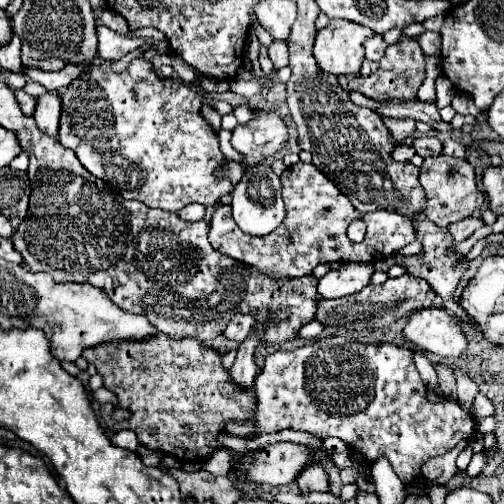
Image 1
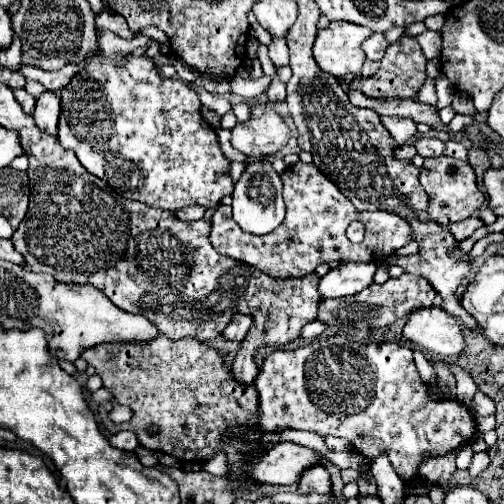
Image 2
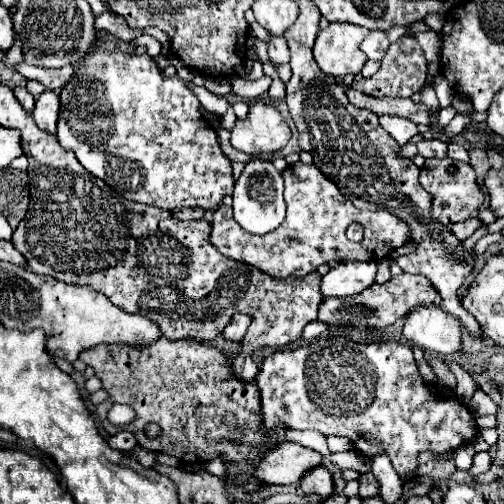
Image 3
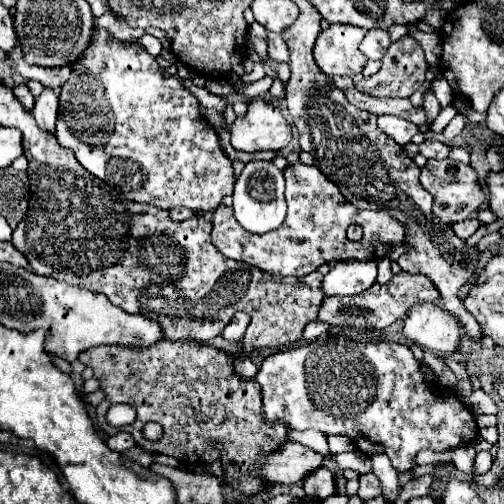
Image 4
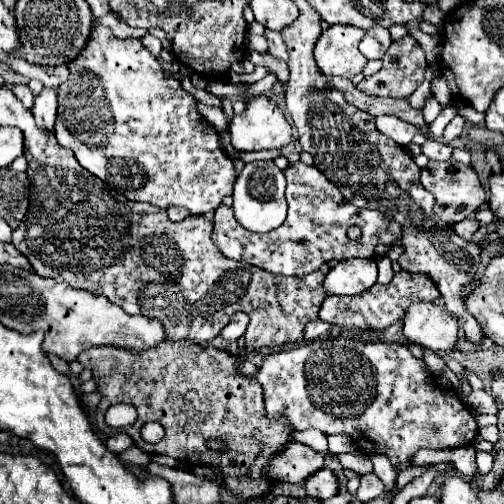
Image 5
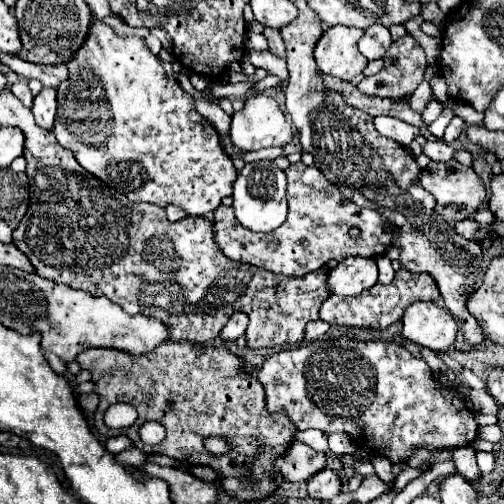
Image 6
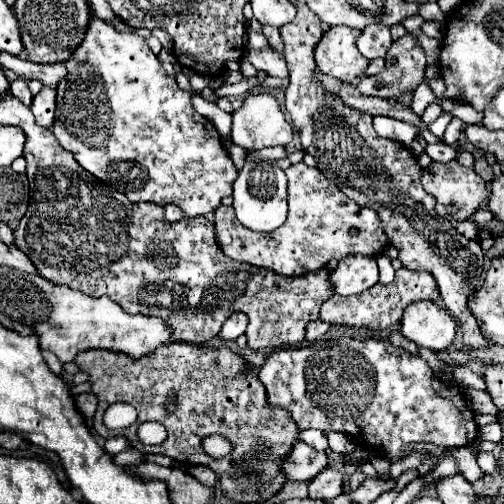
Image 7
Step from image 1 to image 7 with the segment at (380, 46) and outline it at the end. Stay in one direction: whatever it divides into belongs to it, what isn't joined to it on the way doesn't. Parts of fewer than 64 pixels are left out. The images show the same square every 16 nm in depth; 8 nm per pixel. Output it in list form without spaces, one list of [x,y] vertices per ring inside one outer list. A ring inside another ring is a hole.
[[[370,24],[368,28],[362,30],[362,36],[360,36],[358,42],[356,42],[358,50],[360,50],[368,60],[384,58],[384,54],[388,52],[390,44],[392,44],[390,28],[384,26],[384,24]]]

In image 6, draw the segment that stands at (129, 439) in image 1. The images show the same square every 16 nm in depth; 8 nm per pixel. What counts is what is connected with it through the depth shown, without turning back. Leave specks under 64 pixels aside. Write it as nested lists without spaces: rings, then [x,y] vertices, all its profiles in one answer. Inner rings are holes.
[[[122,434],[106,440],[106,450],[112,452],[112,454],[120,454],[122,450],[126,450],[126,448],[130,448],[130,446],[132,446],[132,440],[128,440],[128,438],[122,436]]]

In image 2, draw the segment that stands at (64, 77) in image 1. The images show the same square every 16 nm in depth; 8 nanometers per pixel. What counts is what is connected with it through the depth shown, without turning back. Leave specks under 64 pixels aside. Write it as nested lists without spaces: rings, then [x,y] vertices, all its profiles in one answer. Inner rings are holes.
[[[20,66],[20,72],[28,78],[28,80],[36,80],[40,82],[46,90],[52,90],[52,92],[58,92],[60,88],[64,88],[64,84],[68,84],[68,80],[72,76],[76,76],[76,72],[80,70],[80,66],[66,66],[62,70],[54,70],[54,72],[48,72],[48,70],[42,70],[42,68],[30,68],[30,66]]]

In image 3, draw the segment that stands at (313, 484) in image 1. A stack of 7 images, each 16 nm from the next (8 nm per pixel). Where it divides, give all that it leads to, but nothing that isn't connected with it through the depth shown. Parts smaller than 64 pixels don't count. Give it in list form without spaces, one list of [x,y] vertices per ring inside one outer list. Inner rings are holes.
[[[316,466],[308,470],[302,480],[300,488],[304,494],[320,494],[320,496],[330,496],[332,494],[332,476],[324,466]]]

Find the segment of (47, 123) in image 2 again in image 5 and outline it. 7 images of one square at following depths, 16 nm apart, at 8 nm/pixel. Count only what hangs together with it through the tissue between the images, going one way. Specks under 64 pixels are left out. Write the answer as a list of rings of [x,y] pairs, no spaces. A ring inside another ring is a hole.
[[[44,88],[44,90],[36,96],[34,108],[32,108],[32,114],[34,114],[34,118],[36,118],[36,124],[38,124],[42,130],[54,132],[56,110],[58,110],[58,96],[56,96],[56,90]]]

